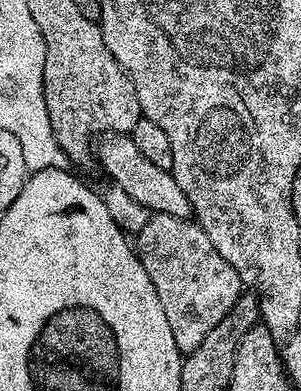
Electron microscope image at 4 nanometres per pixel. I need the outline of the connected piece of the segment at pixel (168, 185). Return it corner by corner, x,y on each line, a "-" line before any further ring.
106,134
96,141
95,160
107,175
113,179
112,183
123,194
135,198
139,206
149,209
150,213
171,214
175,218
190,219
193,216
193,208
189,205
189,199
179,190
179,182
175,182
172,171
164,172
159,166
154,166
139,149
135,147
132,135
129,134

